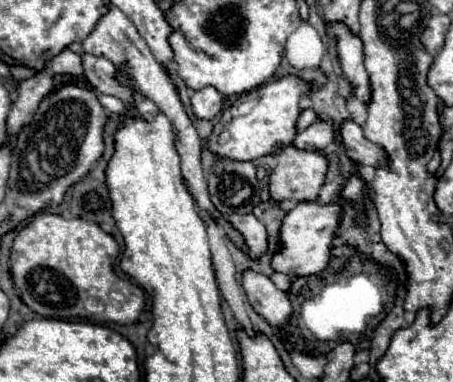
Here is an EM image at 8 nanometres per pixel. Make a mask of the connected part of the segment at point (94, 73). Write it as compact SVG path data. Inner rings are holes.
M82 53L82 65L84 65L84 75L90 81L90 85L98 91L98 93L108 93L114 95L122 101L130 101L130 89L120 85L114 79L116 67L104 59L104 57L96 57L90 53Z

